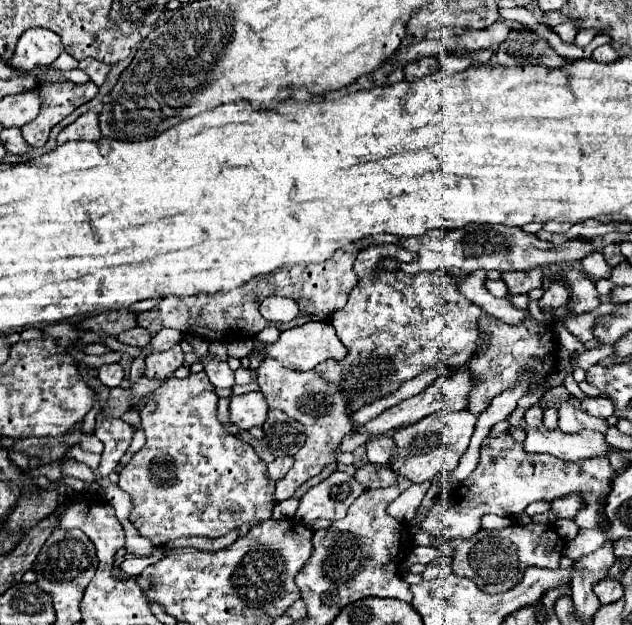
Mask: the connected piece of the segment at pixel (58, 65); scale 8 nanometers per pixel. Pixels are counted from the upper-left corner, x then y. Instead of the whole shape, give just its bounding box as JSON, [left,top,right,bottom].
[50,52,78,71]

